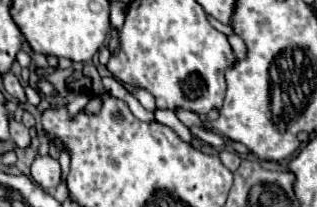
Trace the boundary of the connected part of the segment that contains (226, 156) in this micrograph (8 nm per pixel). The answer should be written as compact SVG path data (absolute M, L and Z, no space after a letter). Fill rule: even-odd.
M225 149L225 151L219 153L219 157L221 157L221 163L223 163L229 171L237 171L237 167L239 167L239 163L241 163L241 157L239 157L237 153Z

